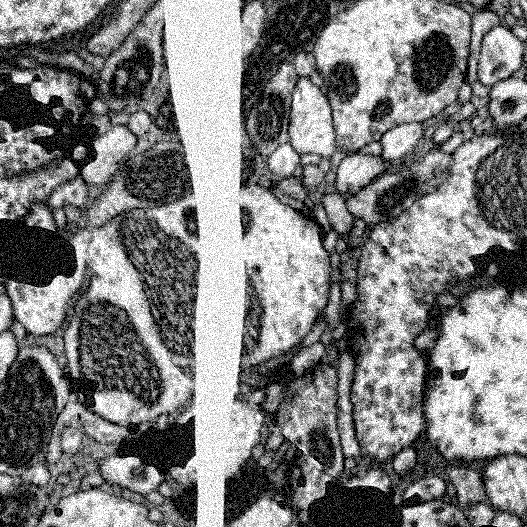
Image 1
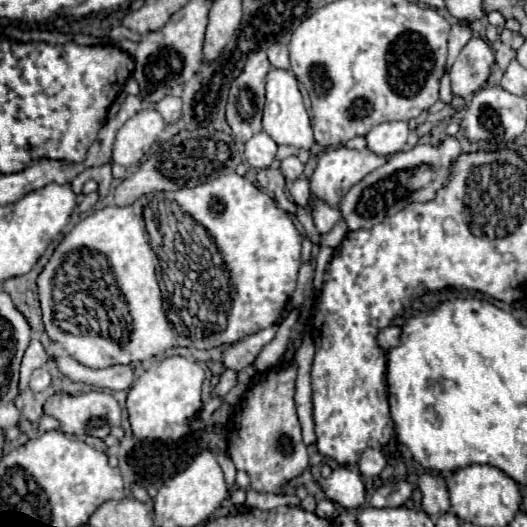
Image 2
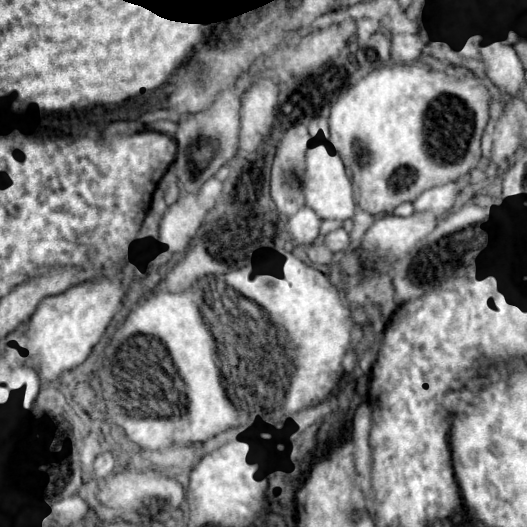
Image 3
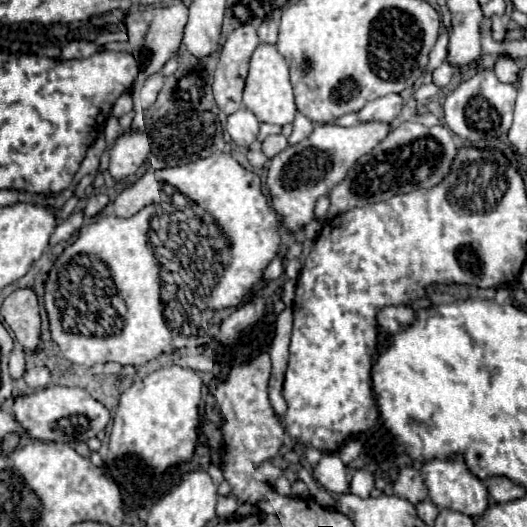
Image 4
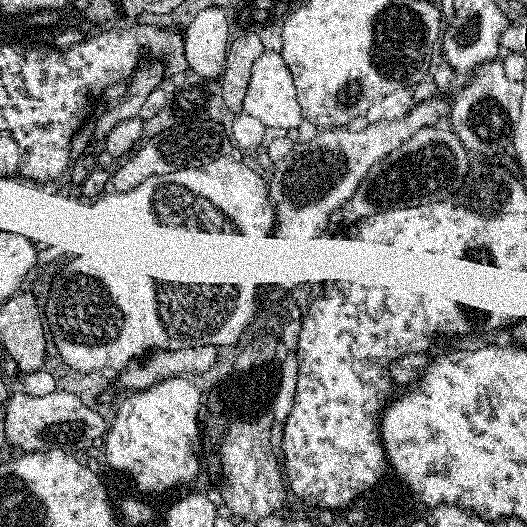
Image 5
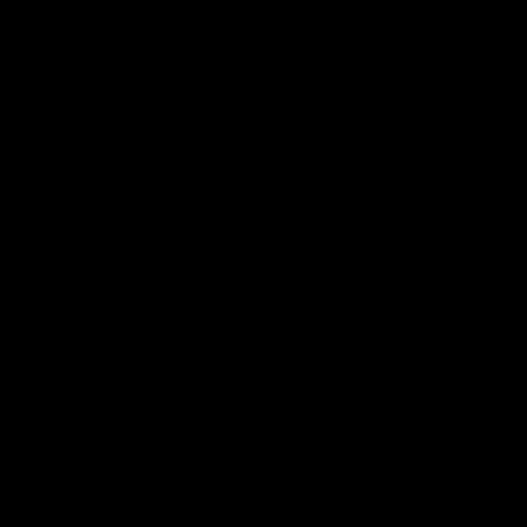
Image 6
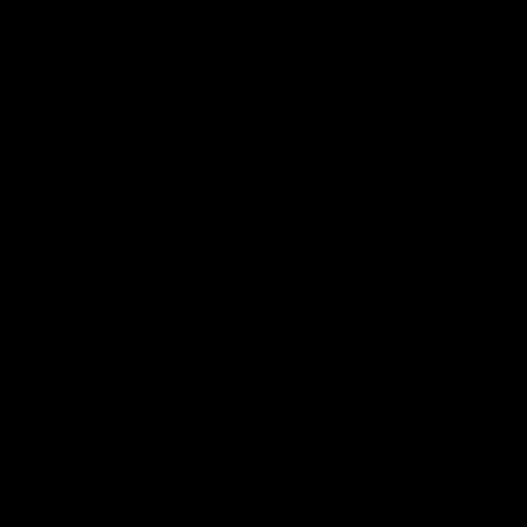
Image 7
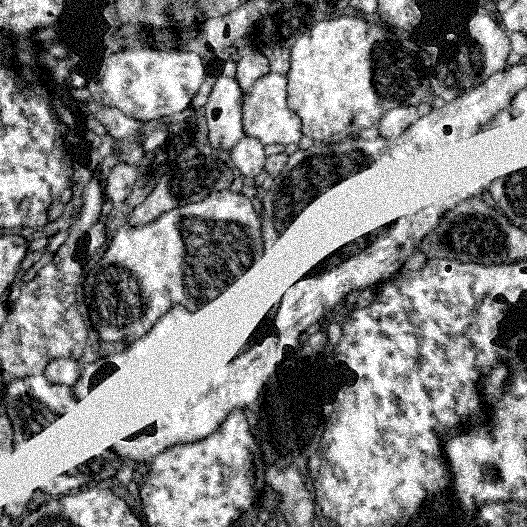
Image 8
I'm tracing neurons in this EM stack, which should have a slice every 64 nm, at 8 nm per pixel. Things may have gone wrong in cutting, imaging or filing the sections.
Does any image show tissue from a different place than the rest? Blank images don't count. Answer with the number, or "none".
none

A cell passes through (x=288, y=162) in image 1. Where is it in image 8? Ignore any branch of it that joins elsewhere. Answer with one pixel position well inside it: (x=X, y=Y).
(x=248, y=155)

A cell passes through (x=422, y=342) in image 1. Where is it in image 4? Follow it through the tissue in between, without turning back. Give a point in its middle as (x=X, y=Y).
(x=391, y=318)

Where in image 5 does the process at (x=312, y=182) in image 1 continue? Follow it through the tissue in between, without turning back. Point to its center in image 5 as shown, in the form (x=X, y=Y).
(x=278, y=150)

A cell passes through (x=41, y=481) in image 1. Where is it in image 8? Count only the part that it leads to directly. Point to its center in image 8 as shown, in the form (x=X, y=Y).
(x=0, y=449)

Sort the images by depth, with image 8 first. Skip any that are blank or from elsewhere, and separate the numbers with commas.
8, 5, 4, 3, 2, 1

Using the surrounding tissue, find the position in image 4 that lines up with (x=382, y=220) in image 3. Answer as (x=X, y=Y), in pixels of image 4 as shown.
(x=322, y=128)

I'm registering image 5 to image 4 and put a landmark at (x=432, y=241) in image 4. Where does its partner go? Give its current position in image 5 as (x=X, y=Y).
(x=442, y=247)

